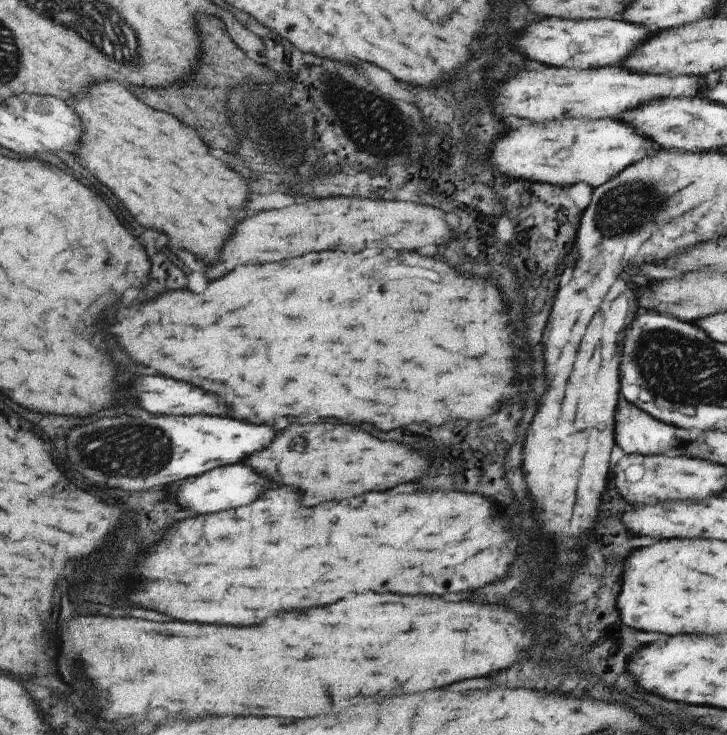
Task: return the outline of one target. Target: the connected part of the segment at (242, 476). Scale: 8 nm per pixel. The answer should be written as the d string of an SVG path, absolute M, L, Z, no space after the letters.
M230 464L213 468L189 482L183 482L175 494L175 500L185 508L203 514L205 508L209 512L217 512L217 510L231 510L235 506L245 506L253 502L255 498L259 498L261 492L265 492L265 488L269 488L269 482L263 476L259 476L253 468L243 466L243 464Z

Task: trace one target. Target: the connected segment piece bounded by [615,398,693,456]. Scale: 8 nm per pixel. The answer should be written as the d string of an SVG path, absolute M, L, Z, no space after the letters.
M619 398L615 410L615 436L617 446L625 454L655 456L679 448L683 442L693 440L693 432L687 432L664 422L655 422L646 412L631 406Z

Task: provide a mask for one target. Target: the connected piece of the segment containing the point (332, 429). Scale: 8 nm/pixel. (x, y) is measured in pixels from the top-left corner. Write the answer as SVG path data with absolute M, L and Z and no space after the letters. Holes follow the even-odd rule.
M331 422L305 424L299 426L297 432L287 432L287 428L279 430L271 446L249 456L245 464L253 466L271 482L277 480L279 484L301 490L305 506L315 506L323 500L337 502L343 498L361 496L369 490L387 490L397 484L413 482L429 466L427 456L419 454L417 450L409 450L397 442L381 442L359 428ZM271 452L275 452L275 470L281 478L271 478Z

